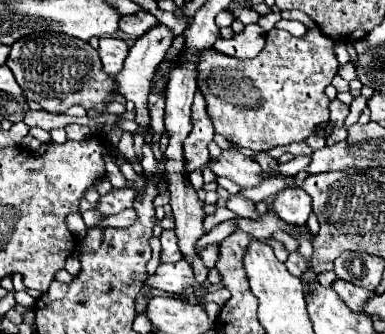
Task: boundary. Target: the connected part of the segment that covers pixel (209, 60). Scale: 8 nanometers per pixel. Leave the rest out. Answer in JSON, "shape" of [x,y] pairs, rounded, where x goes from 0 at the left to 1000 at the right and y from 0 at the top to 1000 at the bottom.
{"shape":[[[823,78],[782,114],[740,90],[694,96],[694,138],[657,180],[600,174],[543,144],[522,162],[512,198],[517,263],[538,299],[558,395],[662,455],[797,419],[823,377],[849,371],[860,299],[839,269],[875,210],[870,126],[834,102]]]}

